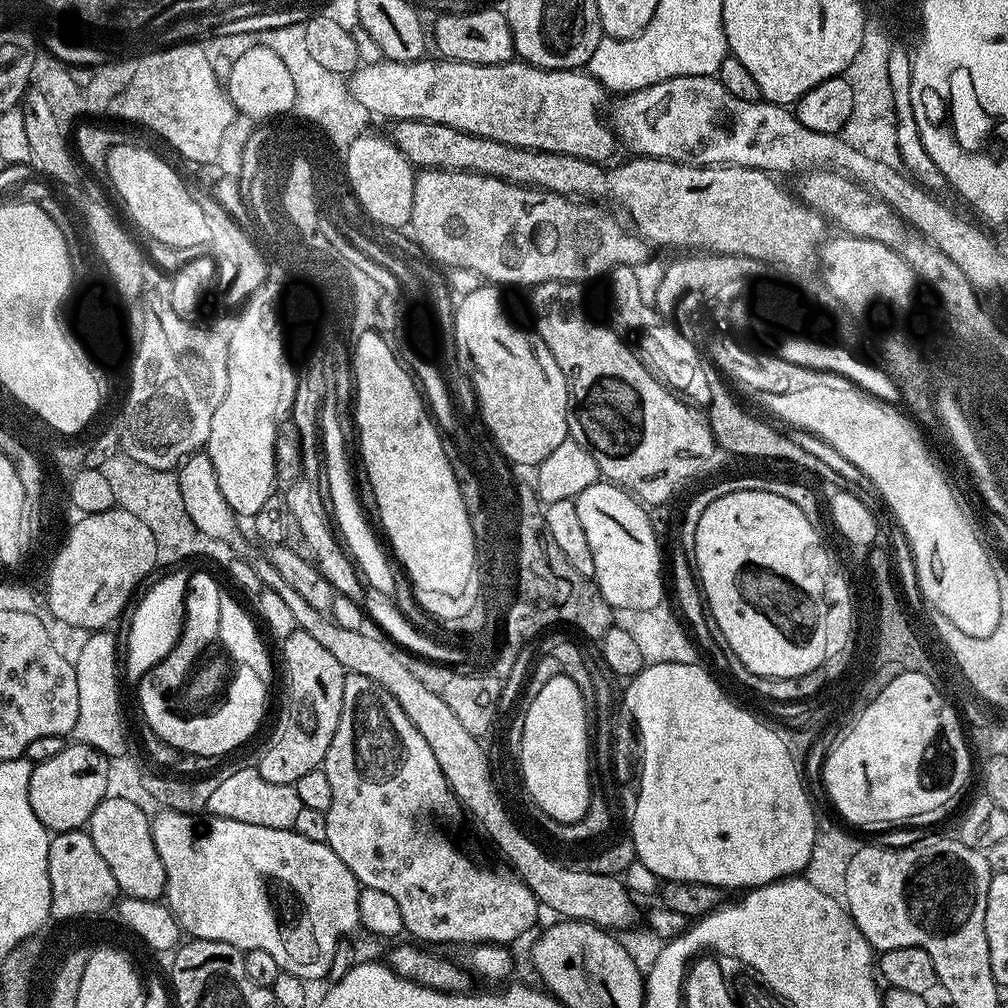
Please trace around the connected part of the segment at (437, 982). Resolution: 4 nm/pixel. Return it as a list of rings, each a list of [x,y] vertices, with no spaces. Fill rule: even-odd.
[[[415,943],[400,944],[386,957],[388,967],[393,968],[399,976],[413,980],[416,984],[425,984],[427,988],[433,988],[439,992],[468,992],[468,972],[473,972],[480,980],[504,980],[512,972],[516,960],[512,957],[513,949],[502,944],[469,944],[461,947],[459,968],[452,960],[439,960],[435,951]],[[416,947],[416,948],[415,948]],[[428,951],[428,952],[427,952]],[[468,971],[468,972],[467,972]]]

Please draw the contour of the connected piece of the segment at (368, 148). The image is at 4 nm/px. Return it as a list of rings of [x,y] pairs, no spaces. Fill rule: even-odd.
[[[370,132],[357,133],[344,153],[344,159],[344,175],[349,189],[372,218],[370,220],[374,224],[405,229],[412,221],[413,182],[416,172],[391,139]]]

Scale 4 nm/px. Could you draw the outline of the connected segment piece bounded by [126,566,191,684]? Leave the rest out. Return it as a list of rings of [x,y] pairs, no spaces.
[[[184,566],[171,569],[166,576],[154,583],[150,590],[143,596],[135,608],[130,626],[126,648],[126,678],[132,684],[139,683],[144,675],[164,660],[166,654],[172,652],[174,642],[181,634],[184,621],[185,594],[188,591],[188,582],[191,576],[189,569]]]

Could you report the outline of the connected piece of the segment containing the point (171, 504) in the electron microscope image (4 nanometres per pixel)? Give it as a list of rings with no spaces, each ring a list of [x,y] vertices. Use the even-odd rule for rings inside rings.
[[[123,454],[110,458],[102,470],[110,481],[110,490],[114,490],[116,504],[134,514],[134,518],[146,522],[150,534],[154,534],[156,559],[161,565],[179,565],[187,556],[200,556],[210,548],[210,541],[196,529],[194,522],[190,522],[190,514],[186,514],[186,505],[182,502],[180,478],[175,471],[163,472],[147,468],[129,460]]]

